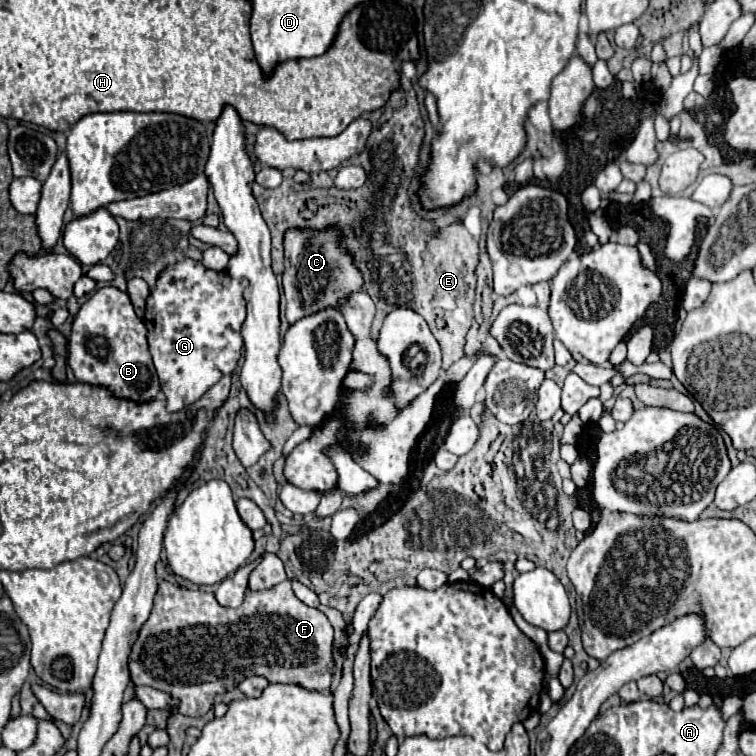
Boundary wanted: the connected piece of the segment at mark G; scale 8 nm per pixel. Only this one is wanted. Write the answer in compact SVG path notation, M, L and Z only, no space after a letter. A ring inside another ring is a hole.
M192 258L176 262L160 274L158 284L150 292L146 304L144 324L148 328L148 344L154 358L154 366L158 370L160 388L166 396L168 412L188 408L198 398L202 398L224 374L234 372L242 348L240 326L246 318L246 302L242 296L244 288L246 280L234 280L226 272L206 270L202 262L194 262Z

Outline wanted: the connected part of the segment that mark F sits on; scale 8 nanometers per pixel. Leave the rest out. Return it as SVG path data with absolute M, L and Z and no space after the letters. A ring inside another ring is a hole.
M162 580L158 584L158 592L156 592L156 598L154 598L154 608L150 612L150 618L146 620L146 624L140 628L138 632L138 640L134 642L132 646L132 652L130 652L130 658L128 658L128 668L130 668L130 680L138 686L138 684L144 684L144 686L152 686L160 692L166 692L170 694L172 698L176 698L180 704L176 708L176 712L184 714L184 716L204 716L212 704L214 704L214 698L218 694L226 694L230 692L232 688L236 688L244 678L250 678L250 676L264 676L270 684L298 684L306 690L316 690L316 692L328 692L330 690L330 684L332 684L332 666L334 666L334 658L332 658L332 646L334 646L334 630L328 622L328 618L318 610L318 608L310 608L306 606L304 602L300 602L294 592L292 592L292 584L290 580L284 580L280 584L276 584L274 588L270 590L246 590L246 596L244 596L244 602L238 606L238 608L226 608L226 606L220 606L216 596L212 592L200 592L200 590L188 590L188 588L180 588L168 580Z

